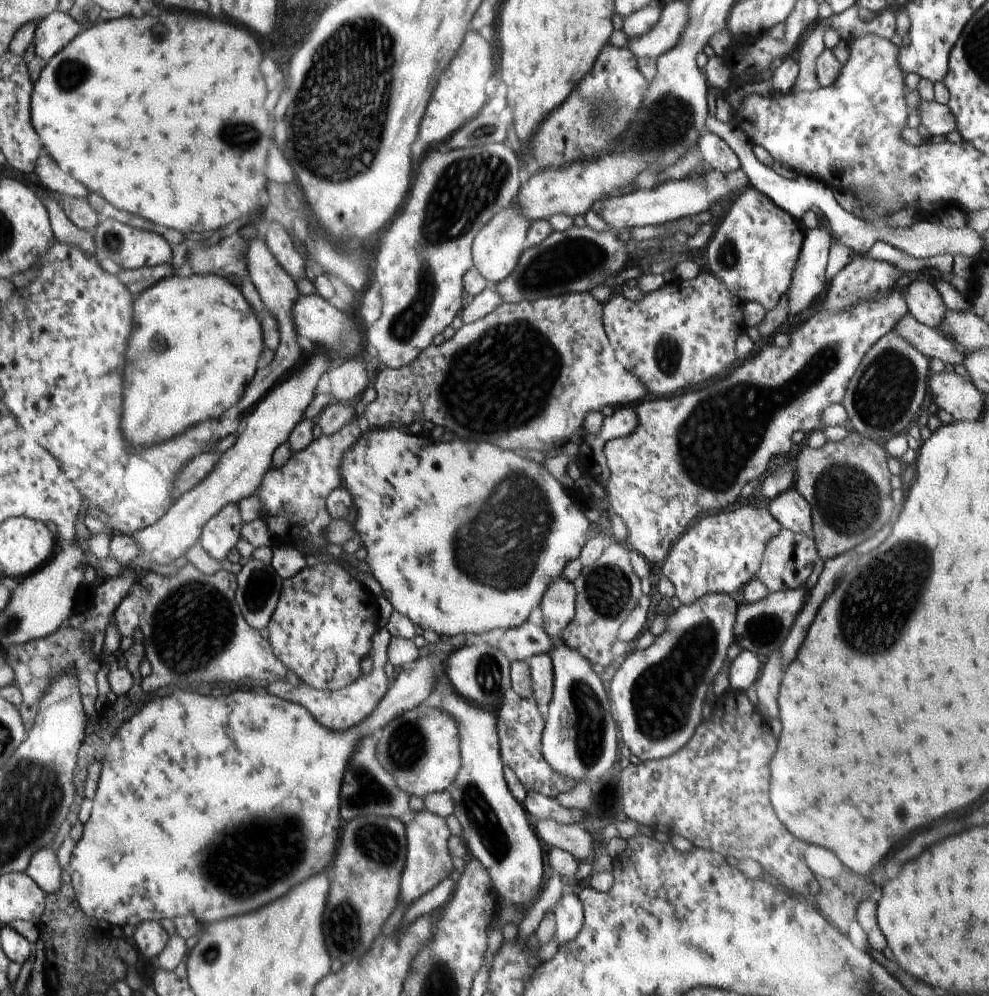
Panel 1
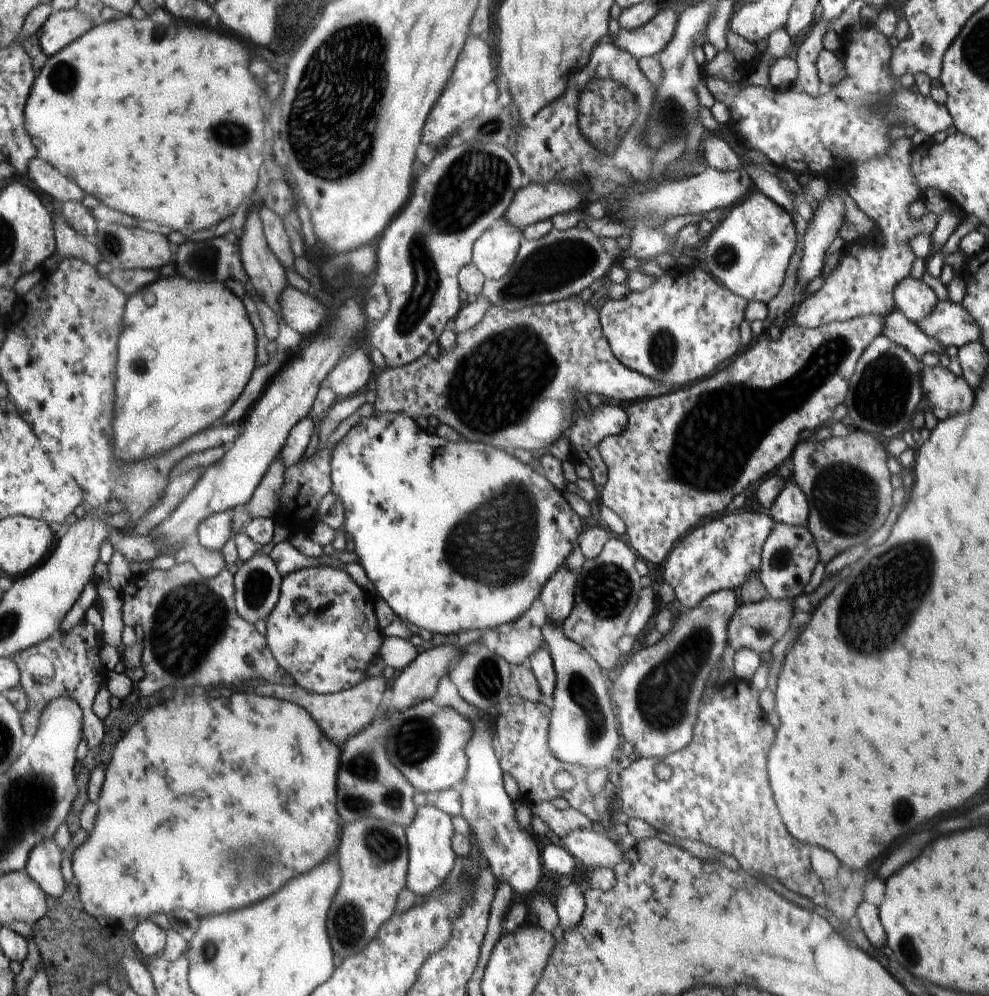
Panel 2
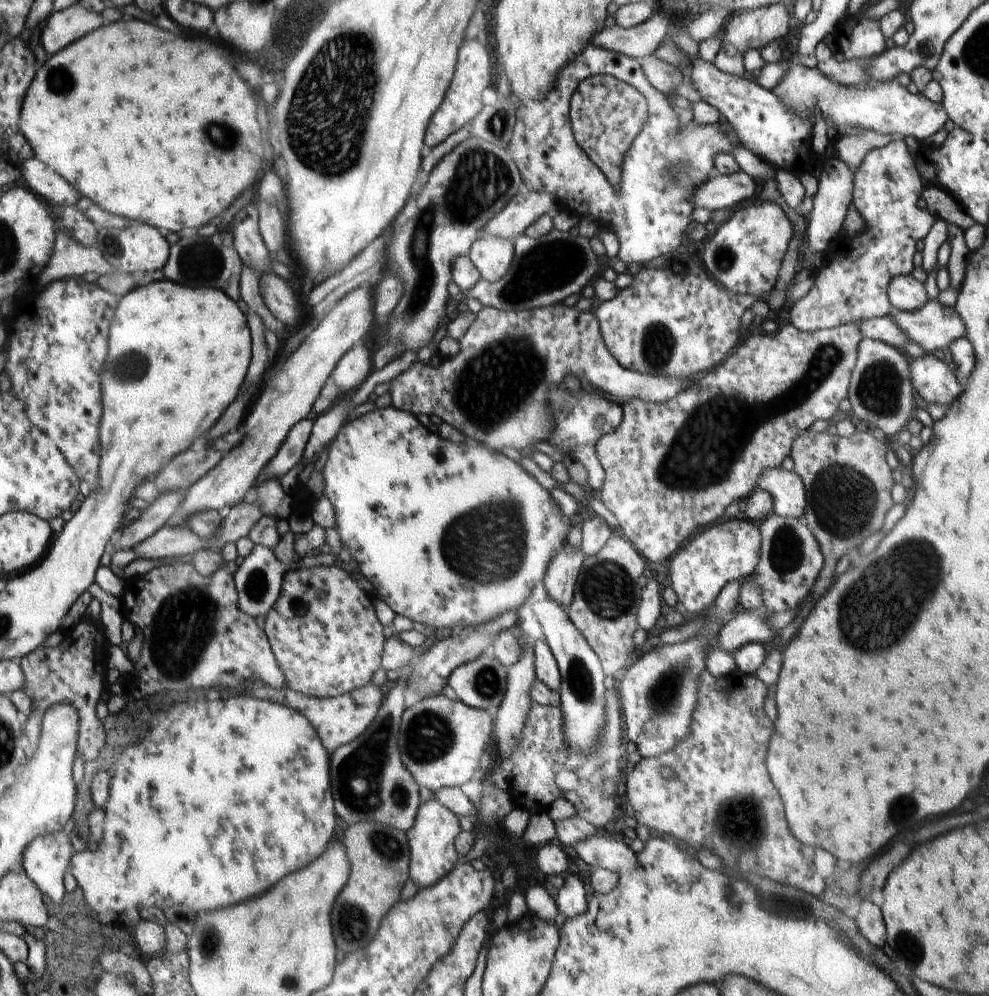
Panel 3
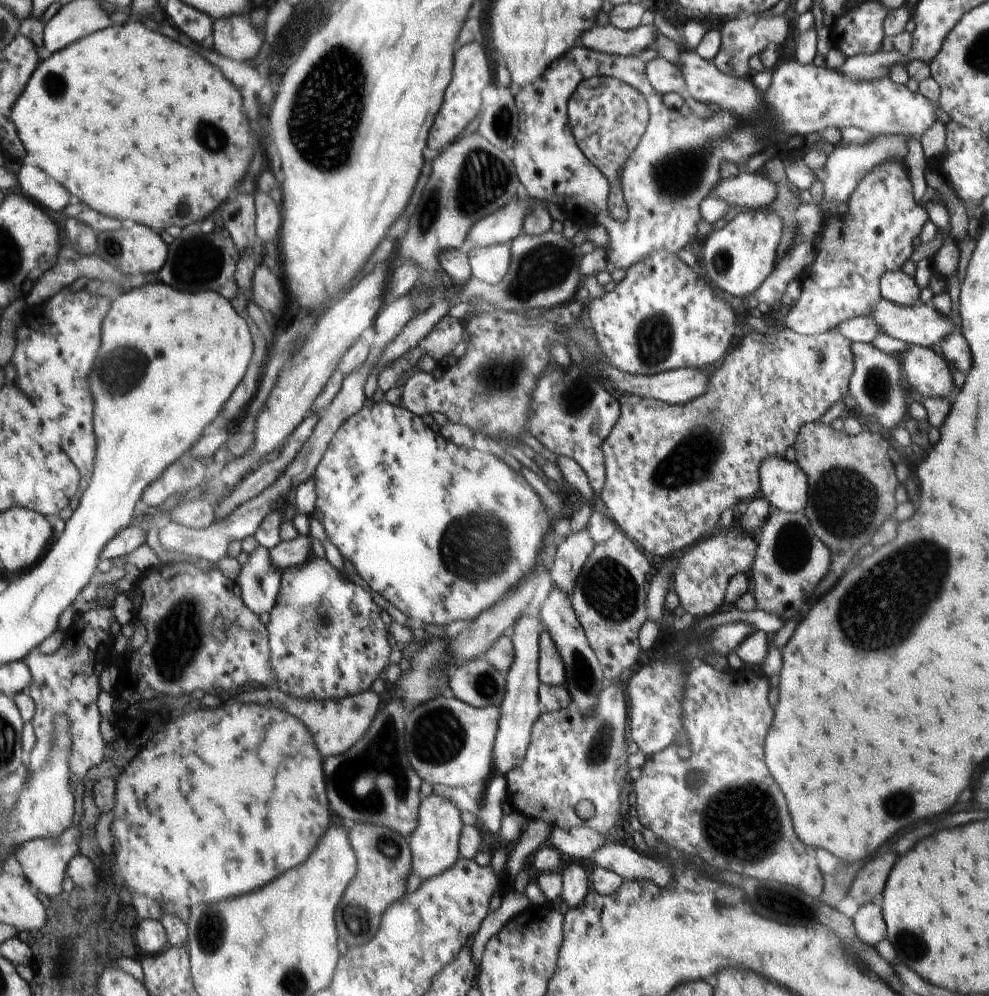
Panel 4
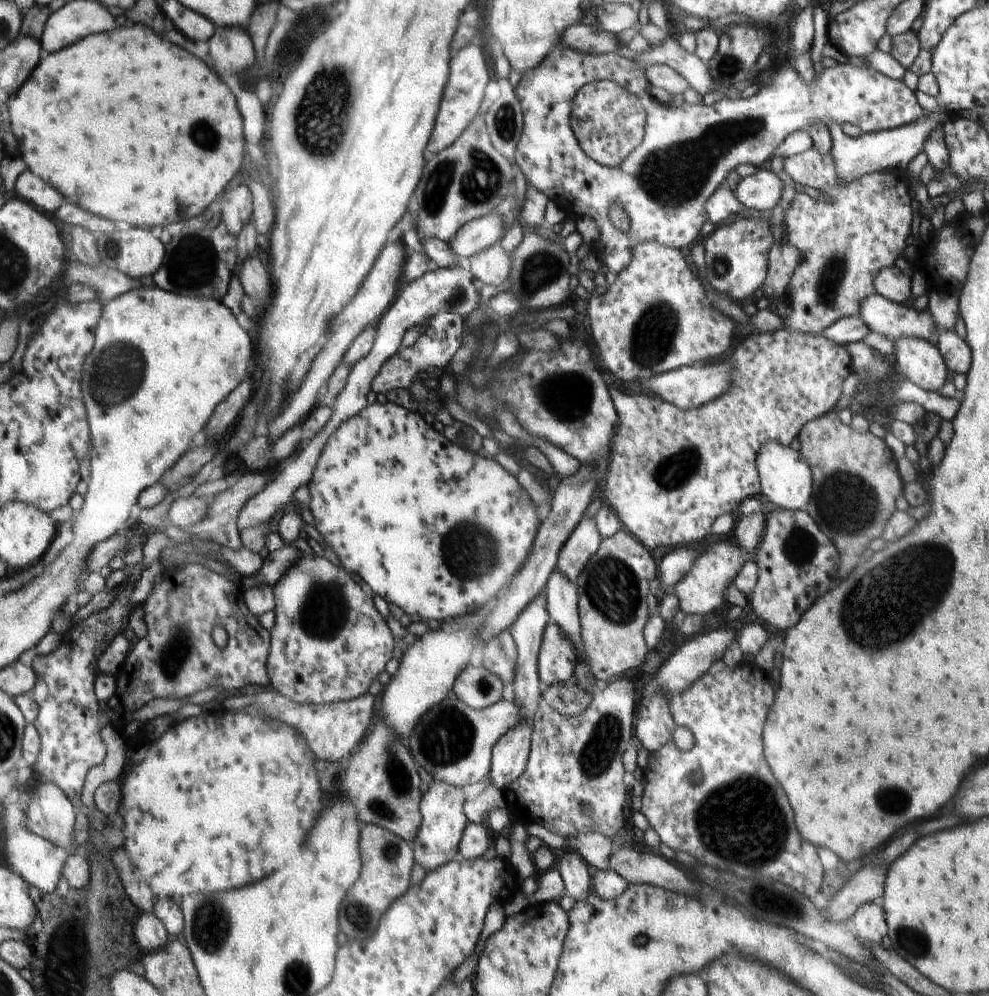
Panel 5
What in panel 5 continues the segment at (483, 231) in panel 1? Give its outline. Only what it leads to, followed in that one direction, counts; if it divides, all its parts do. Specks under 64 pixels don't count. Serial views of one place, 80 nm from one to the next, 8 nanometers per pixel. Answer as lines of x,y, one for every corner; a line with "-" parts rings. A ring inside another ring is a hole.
494,243
487,249
468,258
473,275
483,284
502,284
508,280
511,271
510,257
504,252
499,243

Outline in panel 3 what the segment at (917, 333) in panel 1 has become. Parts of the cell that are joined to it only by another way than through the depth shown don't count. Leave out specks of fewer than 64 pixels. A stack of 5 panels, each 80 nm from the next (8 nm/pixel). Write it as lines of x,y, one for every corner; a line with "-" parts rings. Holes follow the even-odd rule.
888,315
880,318
862,319
859,330
864,339
882,341
893,347
906,344
909,341
913,342

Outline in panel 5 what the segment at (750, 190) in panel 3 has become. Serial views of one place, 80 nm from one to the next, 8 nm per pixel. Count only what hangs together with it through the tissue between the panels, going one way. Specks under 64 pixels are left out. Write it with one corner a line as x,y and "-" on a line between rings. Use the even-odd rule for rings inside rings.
756,168
756,173
740,179
734,194
748,208
772,210
781,201
782,189
775,172

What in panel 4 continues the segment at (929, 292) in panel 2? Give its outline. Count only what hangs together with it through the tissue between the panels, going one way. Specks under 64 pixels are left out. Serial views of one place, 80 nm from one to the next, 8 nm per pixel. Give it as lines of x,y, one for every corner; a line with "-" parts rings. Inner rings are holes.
901,270
885,272
880,277
880,294
882,299
903,307
912,307
920,302
921,290
914,278

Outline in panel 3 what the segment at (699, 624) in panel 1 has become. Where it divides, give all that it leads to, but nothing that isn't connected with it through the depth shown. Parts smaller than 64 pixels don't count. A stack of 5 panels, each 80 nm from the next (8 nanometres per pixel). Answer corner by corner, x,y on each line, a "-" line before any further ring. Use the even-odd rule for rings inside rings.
741,580
732,581
722,588
718,594
715,604
709,612
704,614
711,618
712,622
696,638
683,643
673,645
664,644
662,648
650,649
644,656
635,657
630,664
623,680
617,682
616,690
621,700
621,711
623,714
624,737
626,741
632,741
636,745
642,757
655,757
672,750
689,735
692,722
692,711
697,701
697,682
705,670
705,654
707,650
717,644
717,632
739,608
739,594

